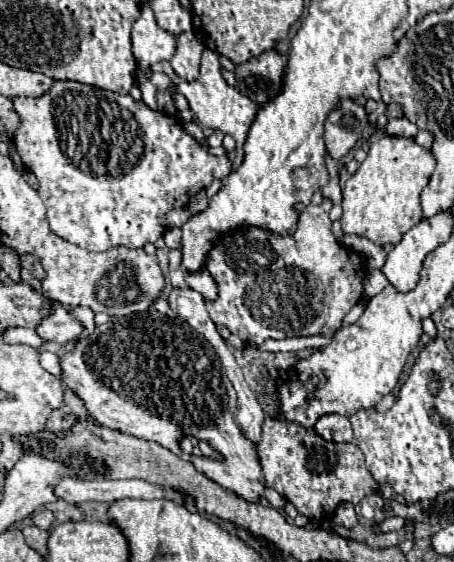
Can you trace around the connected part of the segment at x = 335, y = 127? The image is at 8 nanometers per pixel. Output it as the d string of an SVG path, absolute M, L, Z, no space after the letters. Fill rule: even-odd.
M343 99L339 103L339 109L331 111L325 121L325 145L327 153L337 161L345 157L357 141L363 137L363 131L367 129L367 113L365 109L355 103L353 99Z

